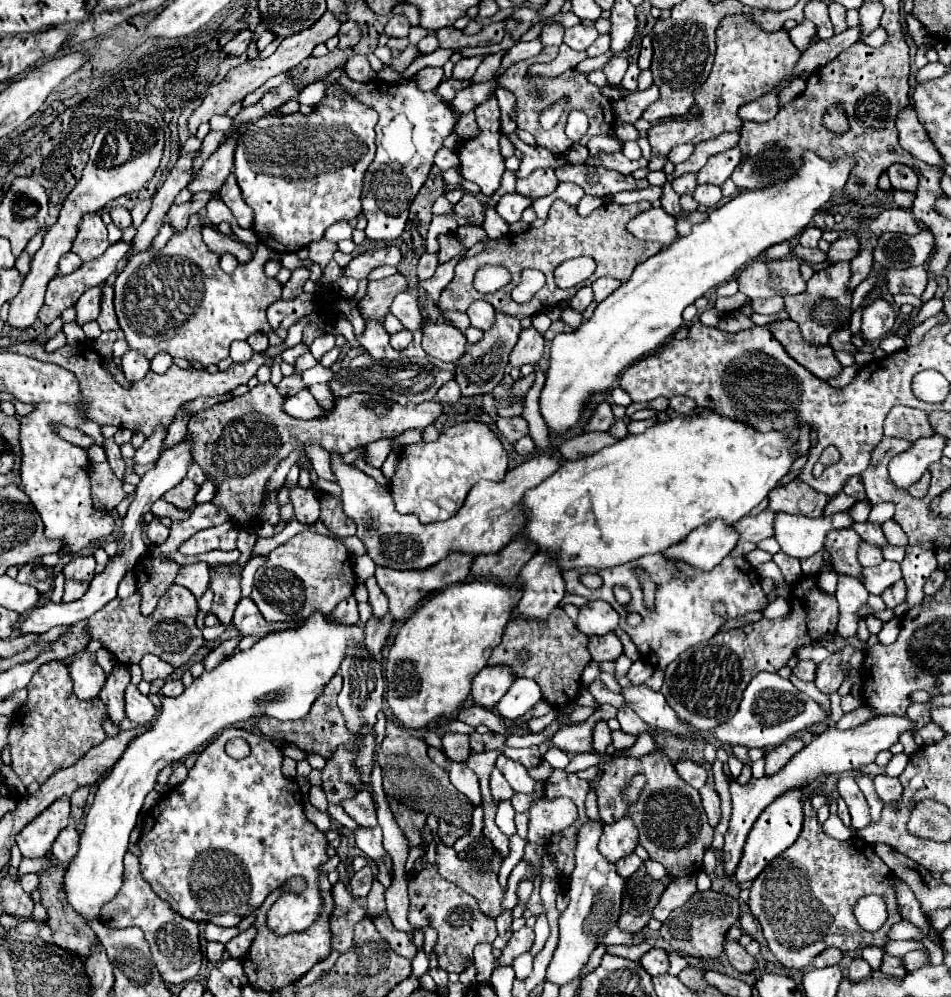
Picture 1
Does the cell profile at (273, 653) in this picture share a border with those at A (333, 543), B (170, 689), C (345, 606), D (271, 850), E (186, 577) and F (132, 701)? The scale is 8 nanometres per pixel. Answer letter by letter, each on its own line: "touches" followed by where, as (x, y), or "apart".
A: touches (314, 611)
B: touches (172, 696)
C: touches (341, 623)
D: touches (218, 735)
E: apart
F: touches (153, 718)

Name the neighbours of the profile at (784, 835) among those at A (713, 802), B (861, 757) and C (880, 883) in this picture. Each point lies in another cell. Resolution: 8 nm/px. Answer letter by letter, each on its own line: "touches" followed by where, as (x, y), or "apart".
A: apart
B: touches (756, 820)
C: touches (787, 846)

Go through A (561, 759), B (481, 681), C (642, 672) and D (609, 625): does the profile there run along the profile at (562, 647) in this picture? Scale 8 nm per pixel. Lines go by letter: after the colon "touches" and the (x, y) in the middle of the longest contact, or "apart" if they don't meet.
A: apart
B: touches (504, 664)
C: apart
D: touches (579, 630)

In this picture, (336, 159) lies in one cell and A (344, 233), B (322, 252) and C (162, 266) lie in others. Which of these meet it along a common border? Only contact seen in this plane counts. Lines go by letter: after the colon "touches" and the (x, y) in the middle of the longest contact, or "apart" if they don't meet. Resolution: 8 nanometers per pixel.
A: touches (332, 224)
B: touches (315, 240)
C: touches (266, 245)

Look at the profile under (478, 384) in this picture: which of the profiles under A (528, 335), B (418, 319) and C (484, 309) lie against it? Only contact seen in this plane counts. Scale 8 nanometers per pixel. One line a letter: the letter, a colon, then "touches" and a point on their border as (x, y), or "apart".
A: touches (514, 345)
B: apart
C: touches (494, 322)

